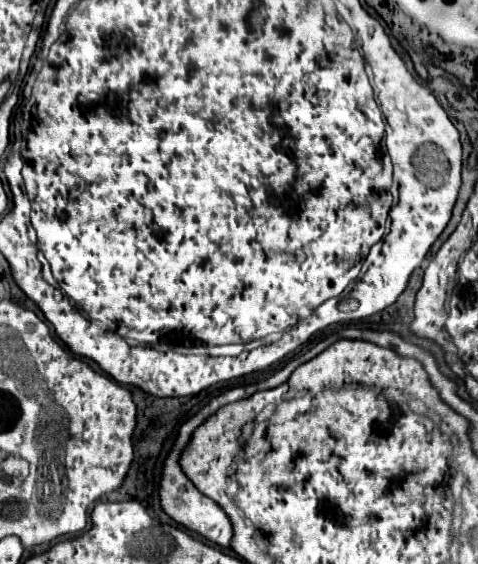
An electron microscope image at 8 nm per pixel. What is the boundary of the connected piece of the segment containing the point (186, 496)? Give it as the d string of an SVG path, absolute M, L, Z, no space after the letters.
M327 340L327 343L325 343L325 341L323 341L323 343L319 343L319 345L317 345L315 349L311 349L307 355L303 355L303 357L297 357L297 359L289 361L281 371L277 371L277 373L275 373L273 377L269 377L267 381L264 380L256 384L247 385L245 386L245 389L243 389L243 387L239 387L239 389L229 389L229 391L221 393L219 397L213 397L213 399L211 399L211 401L209 401L201 411L197 411L193 417L189 417L189 419L179 427L179 433L177 433L177 437L175 437L175 441L173 441L173 447L171 447L171 451L169 451L167 459L163 461L163 469L161 469L161 483L159 483L159 501L161 501L161 507L163 507L163 511L165 511L173 521L177 521L179 525L187 527L189 531L199 533L199 535L201 535L201 537L205 537L207 541L217 543L219 547L229 547L229 541L231 541L231 537L233 537L231 521L225 517L225 513L221 513L221 507L217 507L217 503L209 501L209 497L205 497L203 493L197 493L197 489L193 487L193 483L185 477L185 473L181 473L181 467L179 467L179 455L181 455L181 451L185 449L185 445L189 443L189 437L191 437L191 433L197 429L197 425L201 425L201 423L203 423L211 413L215 413L221 405L233 403L233 401L237 401L237 399L249 397L257 391L272 389L277 387L277 385L281 385L281 383L285 383L285 381L289 379L289 375L291 375L291 373L293 373L301 363L305 363L307 359L312 359L317 356L323 351L323 347L325 347L325 345L330 344L329 340Z

